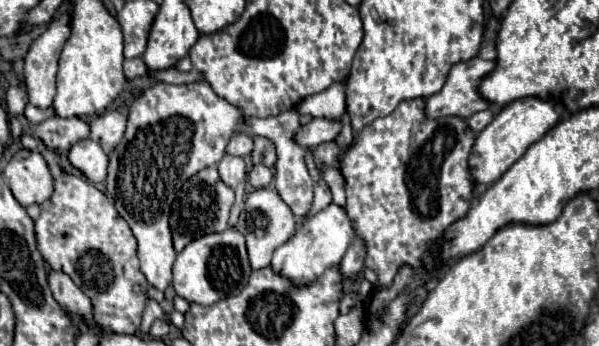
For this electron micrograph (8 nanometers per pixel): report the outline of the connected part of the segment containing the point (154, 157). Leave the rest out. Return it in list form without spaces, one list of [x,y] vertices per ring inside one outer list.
[[[160,82],[148,88],[138,100],[134,100],[130,108],[124,140],[110,154],[106,190],[114,198],[114,204],[120,216],[124,216],[124,220],[130,224],[138,240],[138,258],[140,258],[140,268],[146,280],[158,290],[166,290],[170,286],[172,264],[176,258],[170,228],[168,228],[168,212],[170,212],[172,200],[190,176],[222,160],[228,140],[236,132],[240,132],[240,120],[242,120],[242,114],[236,112],[236,108],[232,108],[232,104],[228,104],[226,100],[220,100],[220,96],[216,96],[212,88],[208,88],[208,84],[174,86],[174,84]]]

